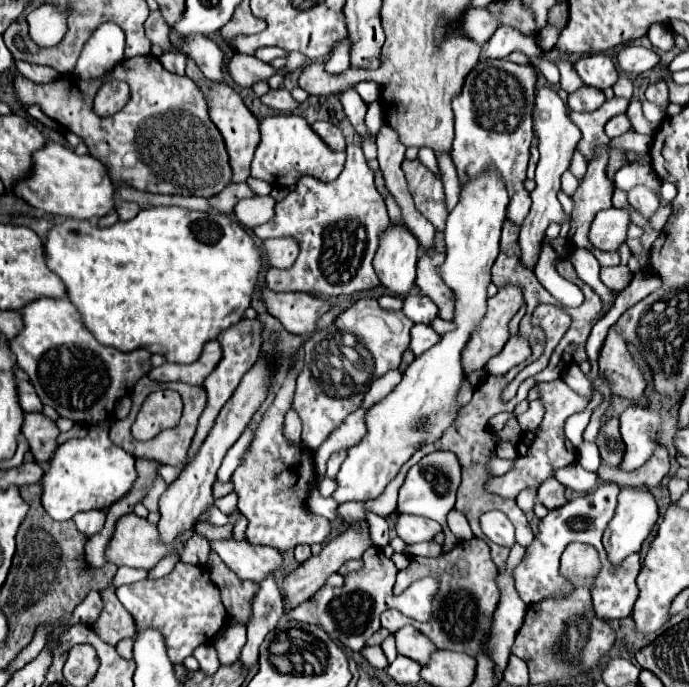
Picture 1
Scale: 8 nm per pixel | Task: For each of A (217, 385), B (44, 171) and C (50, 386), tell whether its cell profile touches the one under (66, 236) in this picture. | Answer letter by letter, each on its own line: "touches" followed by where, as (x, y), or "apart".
A: touches (230, 326)
B: touches (78, 219)
C: touches (96, 338)

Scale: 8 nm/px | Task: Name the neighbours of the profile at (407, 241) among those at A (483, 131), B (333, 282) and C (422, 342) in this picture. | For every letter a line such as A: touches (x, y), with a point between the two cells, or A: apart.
A: apart
B: touches (374, 256)
C: apart

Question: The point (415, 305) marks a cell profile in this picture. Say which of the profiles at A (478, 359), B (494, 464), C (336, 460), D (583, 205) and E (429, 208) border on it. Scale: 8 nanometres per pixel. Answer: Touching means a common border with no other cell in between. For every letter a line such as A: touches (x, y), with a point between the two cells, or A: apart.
A: apart
B: apart
C: apart
D: apart
E: apart

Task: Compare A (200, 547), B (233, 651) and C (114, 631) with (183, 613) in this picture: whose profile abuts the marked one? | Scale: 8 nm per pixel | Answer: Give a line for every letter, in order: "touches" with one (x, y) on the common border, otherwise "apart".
A: touches (192, 564)
B: touches (219, 631)
C: touches (125, 610)

